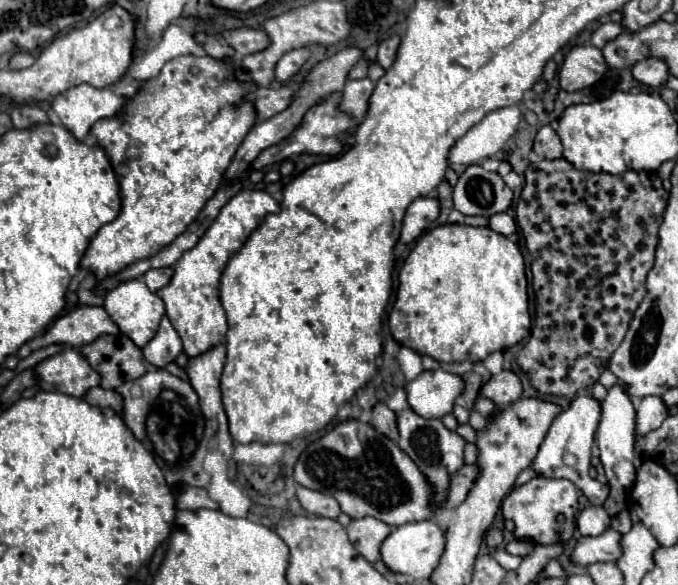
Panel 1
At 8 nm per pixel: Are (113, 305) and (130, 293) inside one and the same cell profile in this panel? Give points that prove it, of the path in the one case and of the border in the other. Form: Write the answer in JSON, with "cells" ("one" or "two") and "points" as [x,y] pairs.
{"cells":"one","points":[[121,300]]}

